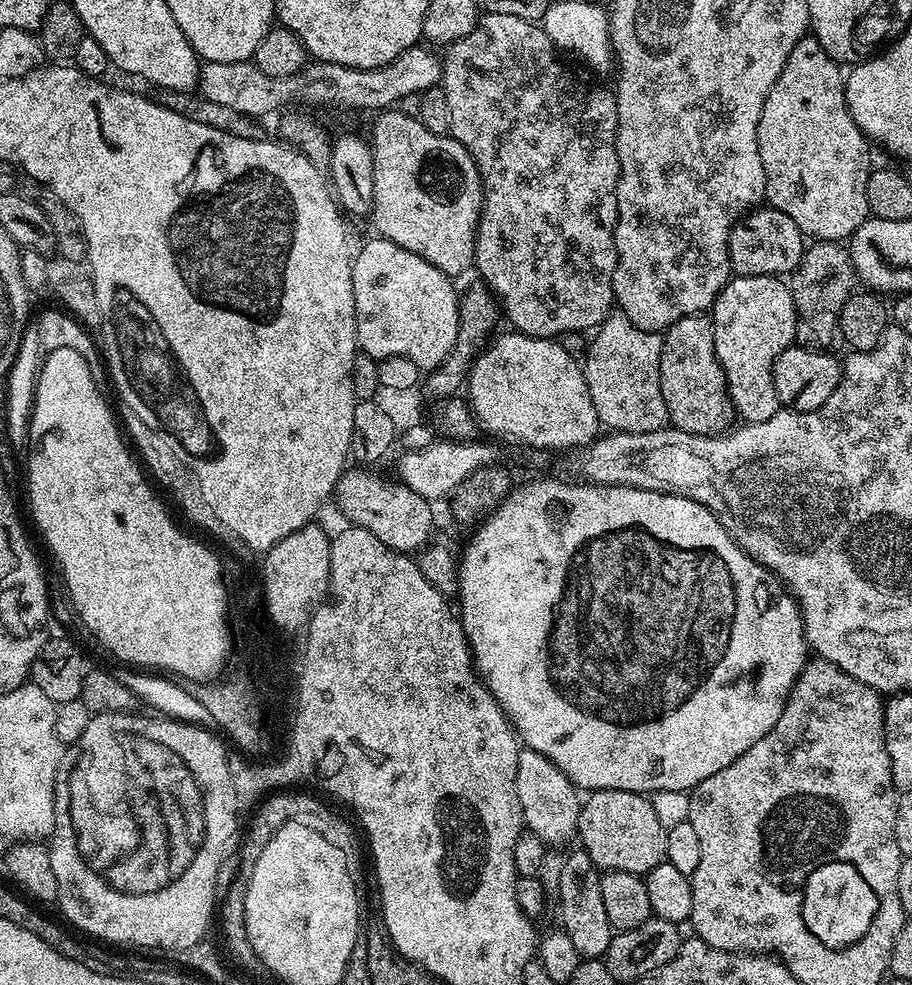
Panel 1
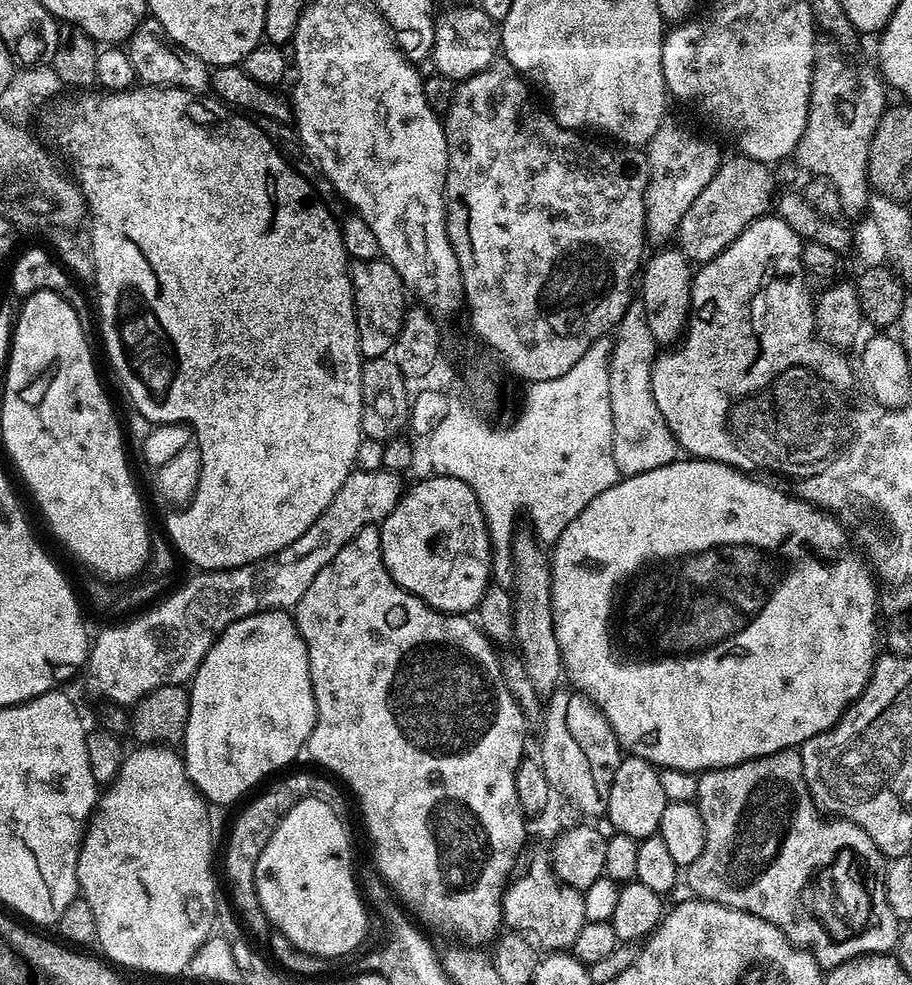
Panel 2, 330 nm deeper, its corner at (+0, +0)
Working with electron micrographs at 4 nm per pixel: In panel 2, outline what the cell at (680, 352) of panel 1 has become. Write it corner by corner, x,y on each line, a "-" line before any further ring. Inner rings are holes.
668,247
672,248
666,249
665,252
656,252
653,256
651,253
647,257
642,268
642,279
638,284
638,300
646,310
646,326
650,326
650,334
660,346
671,345
681,337
692,305
693,265
679,247

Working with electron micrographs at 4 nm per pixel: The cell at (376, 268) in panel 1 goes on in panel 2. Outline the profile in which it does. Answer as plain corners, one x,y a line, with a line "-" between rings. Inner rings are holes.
379,258
370,261
357,260
351,265
352,300
356,303
356,325
361,357
383,356
391,353
392,344
404,321
406,289
398,270
390,261

